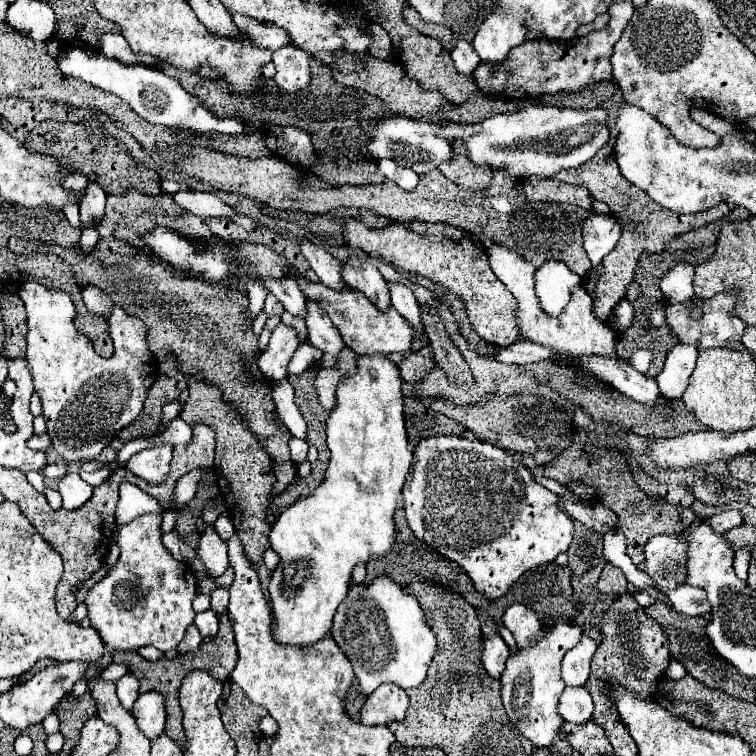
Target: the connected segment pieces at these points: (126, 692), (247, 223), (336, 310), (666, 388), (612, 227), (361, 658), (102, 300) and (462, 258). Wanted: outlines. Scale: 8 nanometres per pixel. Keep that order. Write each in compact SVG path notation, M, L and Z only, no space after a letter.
M126 674L122 676L118 682L116 682L116 696L120 700L120 704L130 710L132 704L136 702L138 698L138 680L132 676L132 674Z
M182 190L182 192L172 194L172 198L174 198L174 202L176 202L180 208L184 208L184 210L188 210L188 212L200 216L200 218L228 216L228 218L232 218L234 222L238 222L238 224L240 224L242 228L246 228L246 230L252 230L252 228L256 226L250 218L246 218L246 216L242 216L242 214L236 214L228 204L224 204L224 202L222 202L216 194L212 194L212 192Z
M294 274L294 280L300 286L304 298L308 302L318 302L318 306L330 316L348 348L352 348L356 354L392 354L392 352L404 352L412 346L414 330L406 324L406 320L402 320L402 316L398 316L394 308L382 314L374 308L374 304L370 304L370 300L366 300L366 296L362 296L356 290L334 292L324 284L312 284L310 280L298 274Z
M676 344L664 362L662 372L656 376L658 388L664 398L680 398L688 386L688 378L696 366L698 346L694 344Z
M592 212L584 220L582 238L584 238L584 248L588 252L592 268L596 268L600 260L616 246L620 238L620 224L610 214Z
M380 576L368 586L350 584L346 600L334 614L330 632L352 662L362 694L366 696L384 682L394 682L404 690L420 686L426 680L428 666L438 650L436 634L420 604L388 576Z
M92 284L82 290L82 298L84 298L84 304L90 314L100 314L106 318L106 316L110 316L112 308L114 308L112 298L104 290L100 290L98 286L92 286Z
M346 218L344 244L350 248L362 248L368 254L378 254L390 266L404 272L416 272L458 296L464 302L472 330L488 344L510 346L516 342L518 330L512 322L514 296L510 296L508 288L494 276L486 250L470 232L444 222L418 220L392 222L384 228L368 228L358 218Z

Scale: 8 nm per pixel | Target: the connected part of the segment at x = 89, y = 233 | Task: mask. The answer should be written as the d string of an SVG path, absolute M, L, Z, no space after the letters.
M82 230L82 240L80 240L82 252L84 252L84 254L90 254L90 252L96 248L98 240L100 240L100 236L98 236L96 230Z

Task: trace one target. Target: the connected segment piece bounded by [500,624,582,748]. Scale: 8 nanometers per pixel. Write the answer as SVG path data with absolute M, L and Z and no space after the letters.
M558 624L546 630L546 636L532 648L518 650L506 662L506 670L500 678L502 682L502 704L516 728L536 746L548 748L558 738L558 732L564 724L562 716L558 714L558 698L564 690L564 682L560 678L560 662L562 656L580 640L582 628L572 624Z

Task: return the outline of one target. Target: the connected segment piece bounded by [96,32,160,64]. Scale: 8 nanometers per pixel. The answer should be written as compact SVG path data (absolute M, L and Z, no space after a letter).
M102 34L100 36L100 46L96 50L98 54L104 54L104 56L110 56L110 58L118 58L120 62L160 62L160 60L154 60L152 56L134 56L134 52L126 46L124 42L124 36L122 34Z

